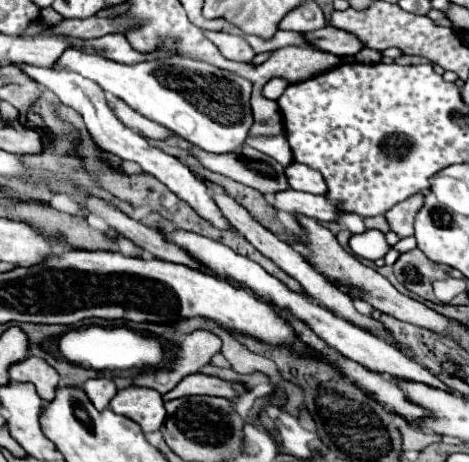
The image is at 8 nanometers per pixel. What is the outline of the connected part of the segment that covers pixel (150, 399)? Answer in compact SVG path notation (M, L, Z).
M129 385L129 387L121 389L111 399L109 407L115 413L125 415L125 417L133 419L135 423L139 423L145 433L159 429L165 421L163 397L159 395L159 391L151 391L149 387Z

